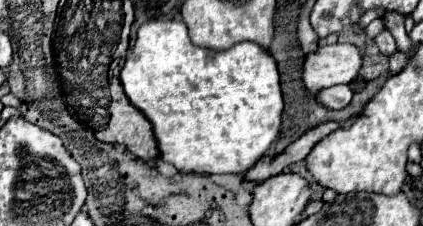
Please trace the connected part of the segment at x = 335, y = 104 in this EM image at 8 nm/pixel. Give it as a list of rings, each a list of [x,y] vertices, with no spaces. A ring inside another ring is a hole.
[[[330,86],[330,88],[322,88],[318,94],[316,94],[316,100],[324,106],[324,108],[330,108],[330,110],[342,110],[348,100],[350,100],[350,88],[346,86]]]

